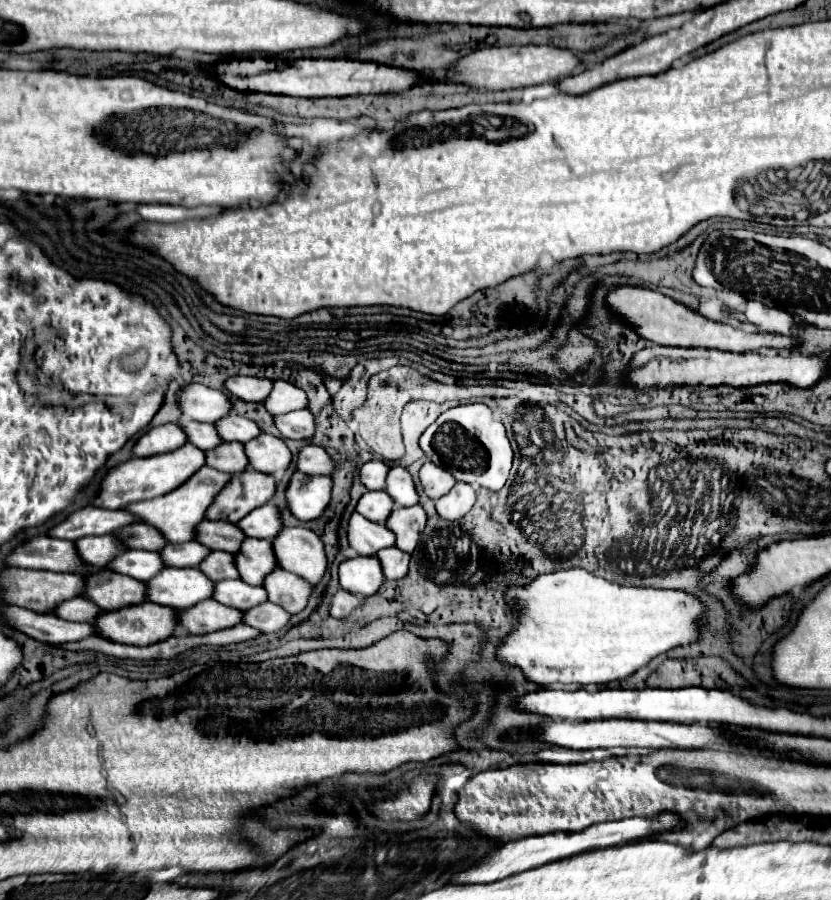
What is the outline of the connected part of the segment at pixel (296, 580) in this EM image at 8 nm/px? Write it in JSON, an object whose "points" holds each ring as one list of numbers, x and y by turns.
{"points":[[283,569,269,573,267,581,263,581,261,587,267,589,267,599,271,603,281,605,291,615,305,609,309,593,313,591,311,583,307,583,301,577,295,577,293,573,287,573]]}

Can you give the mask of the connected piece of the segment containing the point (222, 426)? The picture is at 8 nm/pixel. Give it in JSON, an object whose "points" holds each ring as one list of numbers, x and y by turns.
{"points":[[229,413,227,417,223,417,223,421,215,421,215,429,219,437,223,437,223,441,243,443,261,435,261,429,253,421,239,417,237,413]]}

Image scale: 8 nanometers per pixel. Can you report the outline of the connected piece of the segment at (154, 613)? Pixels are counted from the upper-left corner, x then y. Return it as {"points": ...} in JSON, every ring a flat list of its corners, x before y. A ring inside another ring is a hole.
{"points":[[147,601,117,611,103,611,95,619,95,629,99,629,99,637,127,645,153,645,155,641,163,641,165,637,173,635,175,625,177,625,175,609,167,609,163,605,153,605]]}

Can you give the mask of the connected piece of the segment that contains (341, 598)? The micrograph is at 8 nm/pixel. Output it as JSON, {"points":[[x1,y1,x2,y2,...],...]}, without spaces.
{"points":[[339,589,339,591,333,595,333,599,331,599,329,613,331,613,331,617,341,619,341,617,349,615,349,613,355,609,355,605,359,605,359,601,361,601,361,599,359,599,357,595,351,595,349,591]]}

